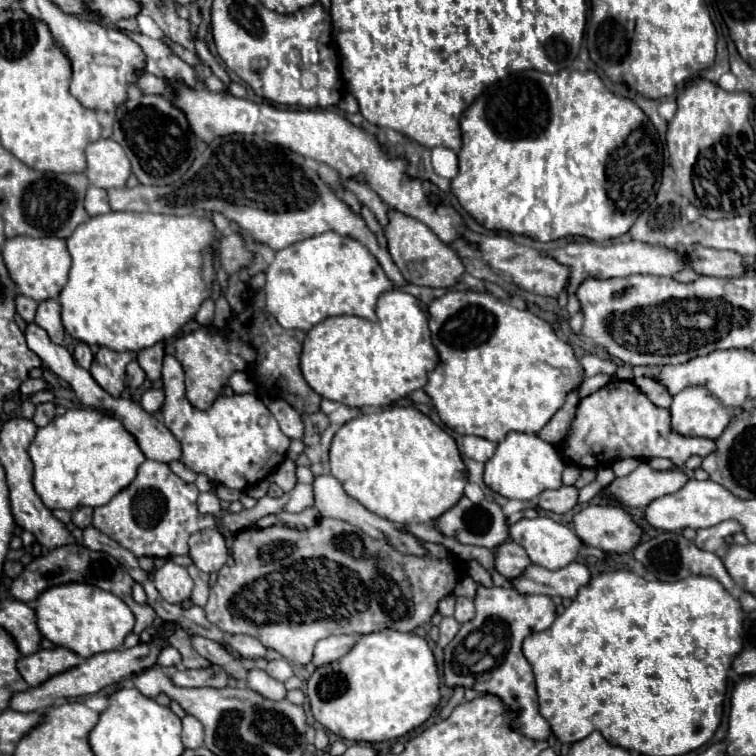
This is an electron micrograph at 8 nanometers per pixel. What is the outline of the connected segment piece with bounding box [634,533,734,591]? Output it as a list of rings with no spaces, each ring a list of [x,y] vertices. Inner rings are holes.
[[[660,533],[658,537],[652,537],[648,541],[642,541],[636,551],[634,557],[648,569],[652,571],[660,581],[678,581],[690,575],[708,575],[718,579],[728,591],[734,591],[734,581],[728,575],[726,567],[722,565],[720,557],[710,553],[710,551],[702,551],[698,549],[692,541],[686,541],[682,537],[682,533]]]

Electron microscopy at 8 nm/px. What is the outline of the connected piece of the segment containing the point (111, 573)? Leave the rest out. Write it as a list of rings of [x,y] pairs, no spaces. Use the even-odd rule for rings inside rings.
[[[78,543],[56,547],[50,553],[34,559],[30,565],[26,565],[22,575],[12,581],[10,593],[18,601],[34,603],[40,597],[40,593],[44,593],[46,589],[56,587],[56,585],[66,585],[66,583],[86,583],[86,585],[94,585],[94,587],[100,587],[104,591],[110,591],[110,593],[118,595],[132,609],[132,613],[136,617],[134,633],[142,633],[144,629],[152,627],[152,623],[156,619],[156,613],[154,613],[154,609],[150,605],[140,605],[140,603],[136,603],[132,599],[134,579],[128,575],[128,571],[116,559],[108,557],[104,551],[90,551],[88,547],[78,545]]]

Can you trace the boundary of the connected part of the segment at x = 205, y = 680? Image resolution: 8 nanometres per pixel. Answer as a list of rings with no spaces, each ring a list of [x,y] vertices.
[[[218,665],[206,669],[180,669],[170,675],[170,679],[176,687],[226,687],[232,683],[228,673]]]

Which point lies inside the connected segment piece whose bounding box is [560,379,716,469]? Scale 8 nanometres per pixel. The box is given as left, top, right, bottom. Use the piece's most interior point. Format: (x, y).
(618, 421)

